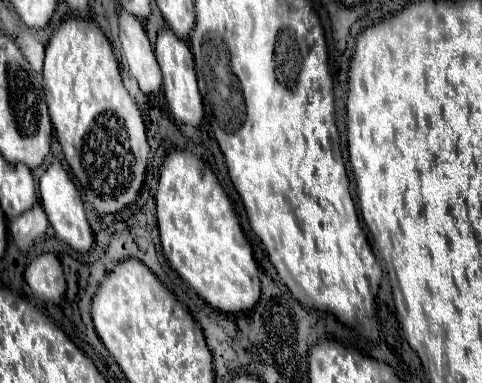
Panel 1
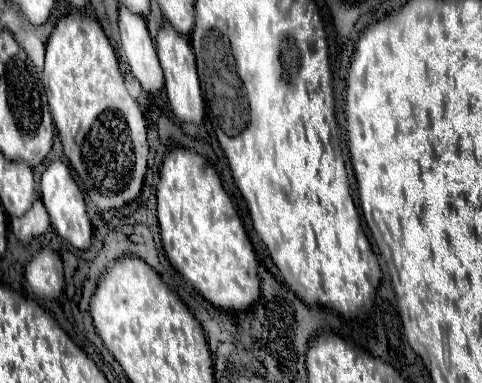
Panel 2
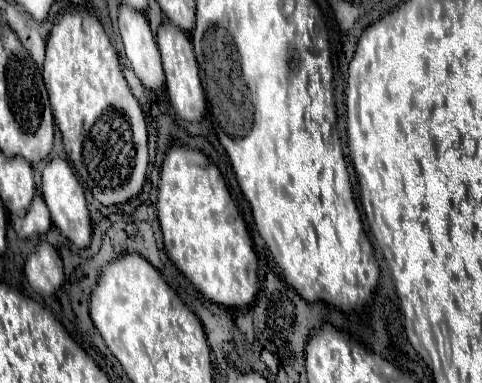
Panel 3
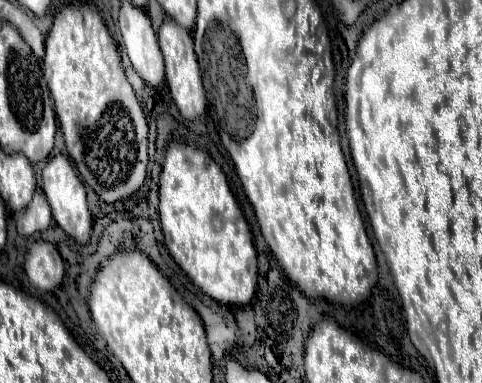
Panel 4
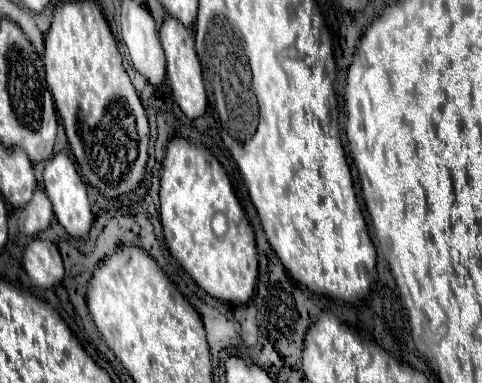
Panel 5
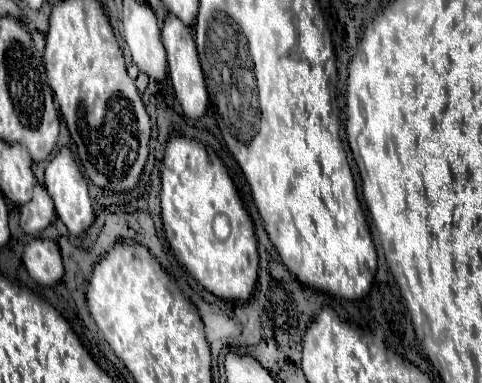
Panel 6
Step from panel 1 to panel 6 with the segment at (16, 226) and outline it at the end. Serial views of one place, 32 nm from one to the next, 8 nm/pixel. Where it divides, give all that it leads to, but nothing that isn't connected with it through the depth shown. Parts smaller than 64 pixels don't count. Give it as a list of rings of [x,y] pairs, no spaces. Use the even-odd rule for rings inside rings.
[[[36,184],[32,200],[20,208],[20,228],[26,234],[36,234],[36,232],[42,232],[44,228],[48,228],[52,218],[54,218],[52,198],[48,196],[44,186]]]

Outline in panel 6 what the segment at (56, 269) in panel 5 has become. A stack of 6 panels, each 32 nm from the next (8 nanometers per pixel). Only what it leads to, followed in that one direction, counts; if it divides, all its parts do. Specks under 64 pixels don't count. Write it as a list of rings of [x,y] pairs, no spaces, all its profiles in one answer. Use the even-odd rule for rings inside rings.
[[[34,238],[26,248],[22,262],[34,282],[40,286],[52,286],[64,276],[62,268],[62,256],[58,250],[58,244],[54,240],[42,240]]]

